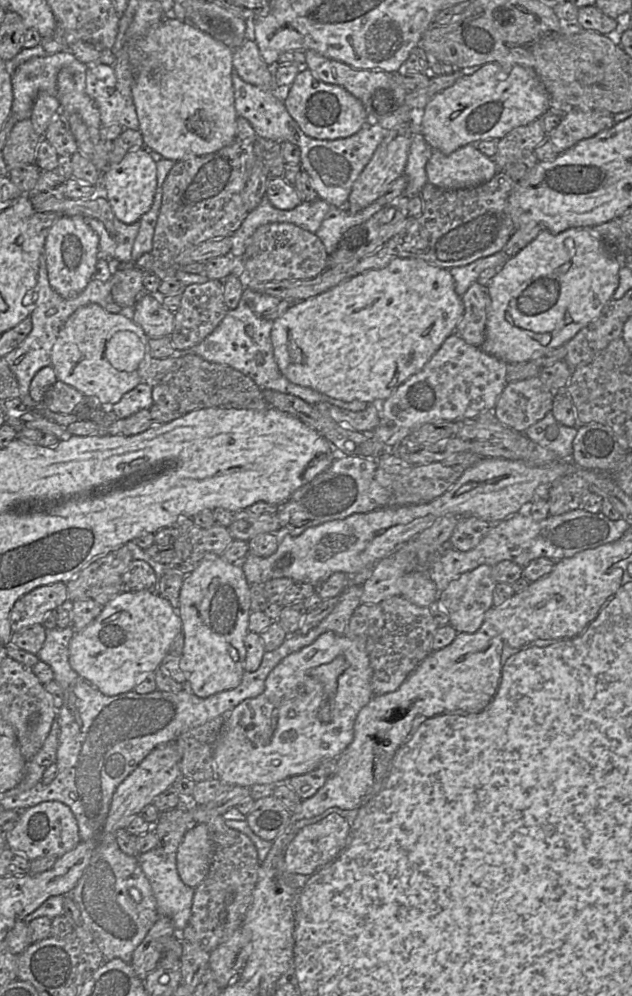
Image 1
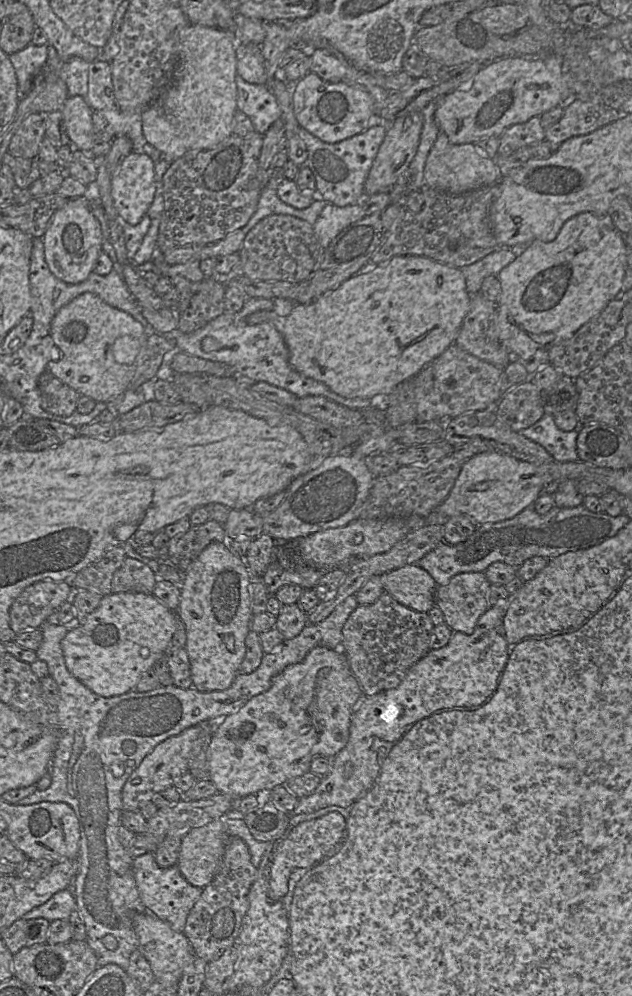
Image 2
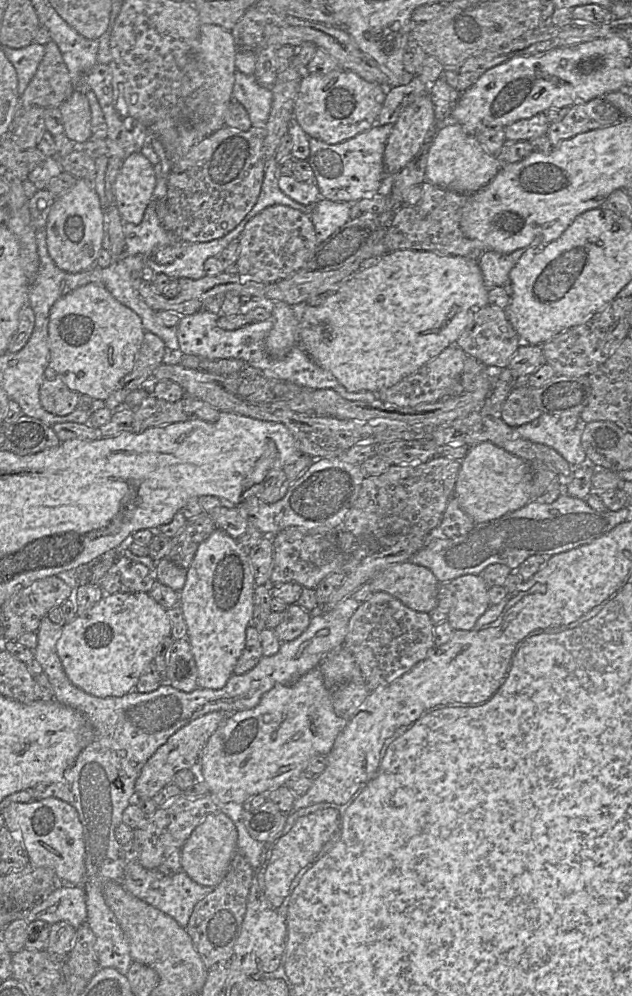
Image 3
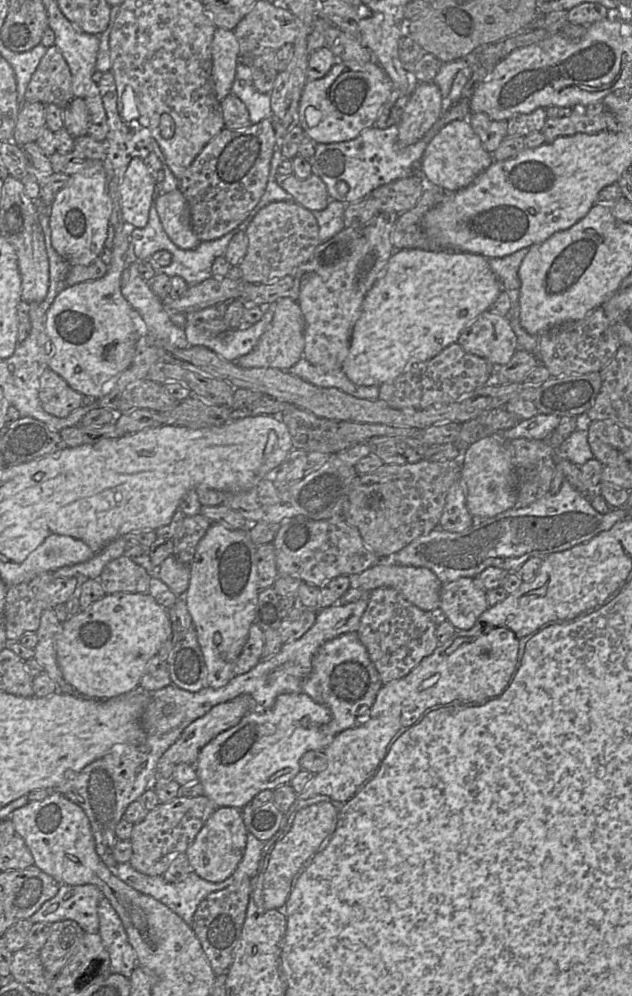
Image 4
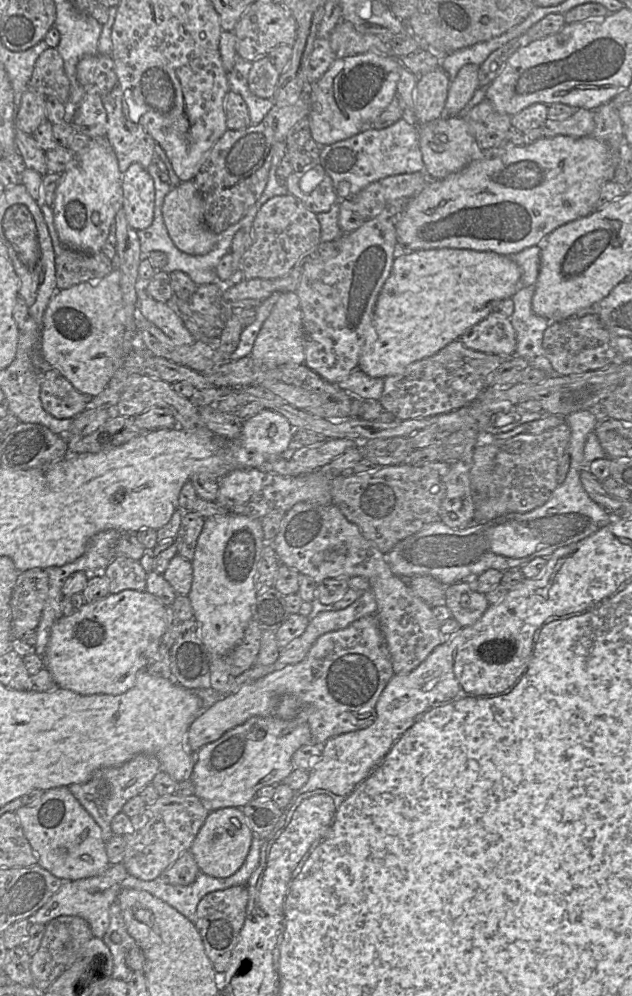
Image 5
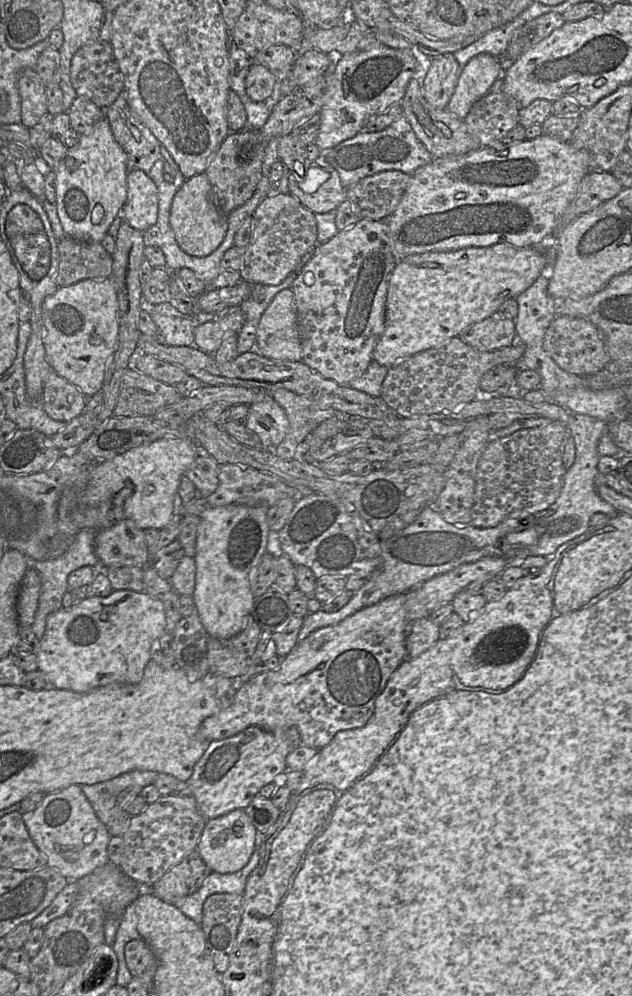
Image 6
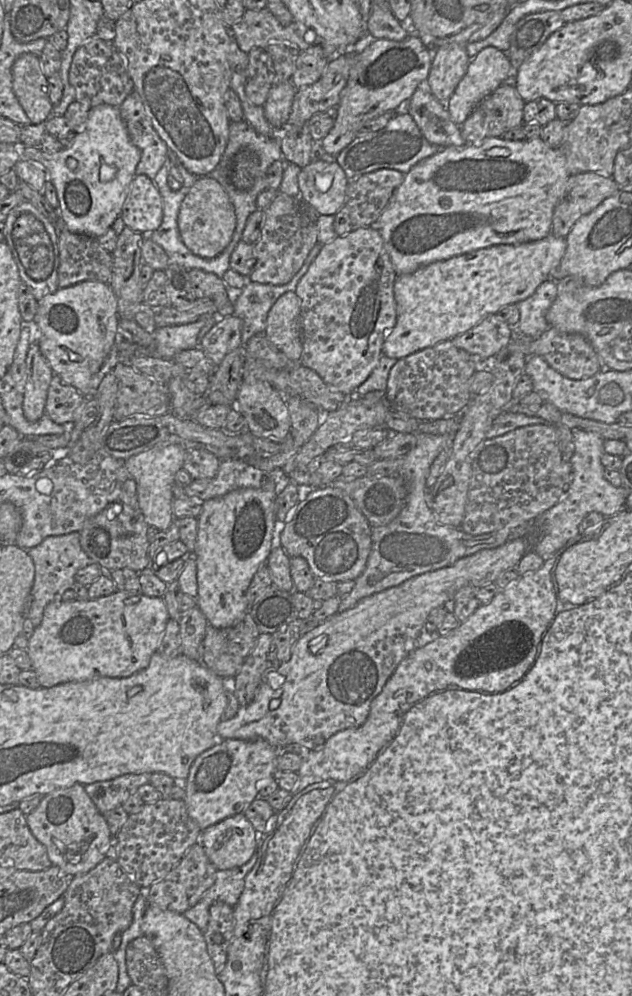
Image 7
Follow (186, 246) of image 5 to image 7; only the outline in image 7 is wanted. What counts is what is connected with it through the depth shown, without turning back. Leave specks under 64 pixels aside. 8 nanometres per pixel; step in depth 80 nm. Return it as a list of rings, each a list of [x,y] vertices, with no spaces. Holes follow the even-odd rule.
[[[209,174],[198,177],[183,199],[177,218],[180,236],[191,252],[203,258],[220,254],[236,226],[234,205],[224,187]]]

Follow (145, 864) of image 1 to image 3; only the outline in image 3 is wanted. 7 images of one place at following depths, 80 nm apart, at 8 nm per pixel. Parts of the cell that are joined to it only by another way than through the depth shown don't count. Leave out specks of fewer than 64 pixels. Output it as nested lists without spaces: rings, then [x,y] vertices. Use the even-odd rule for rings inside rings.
[[[137,860],[126,863],[122,885],[133,896],[169,915],[185,929],[188,926],[196,904],[215,888],[213,886],[203,886],[196,883],[184,870],[172,876],[167,876],[158,869],[149,870],[144,868]]]

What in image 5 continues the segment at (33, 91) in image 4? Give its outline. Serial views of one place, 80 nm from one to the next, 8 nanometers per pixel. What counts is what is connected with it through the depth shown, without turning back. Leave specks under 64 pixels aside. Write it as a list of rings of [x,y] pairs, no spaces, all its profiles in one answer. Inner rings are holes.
[[[48,48],[37,59],[28,83],[29,89],[53,96],[67,103],[70,96],[70,81],[65,73],[64,61],[56,48]]]

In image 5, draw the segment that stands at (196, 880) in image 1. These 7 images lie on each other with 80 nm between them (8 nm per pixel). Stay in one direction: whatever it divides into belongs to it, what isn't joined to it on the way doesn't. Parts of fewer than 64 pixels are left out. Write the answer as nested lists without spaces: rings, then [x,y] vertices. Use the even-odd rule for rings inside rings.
[[[221,808],[209,813],[189,851],[202,873],[215,878],[228,878],[245,862],[253,837],[241,808]]]

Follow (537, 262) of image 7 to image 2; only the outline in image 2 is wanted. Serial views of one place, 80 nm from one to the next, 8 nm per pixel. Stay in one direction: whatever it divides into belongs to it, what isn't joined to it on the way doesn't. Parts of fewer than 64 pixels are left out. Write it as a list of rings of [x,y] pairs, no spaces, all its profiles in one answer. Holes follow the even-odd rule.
[[[399,255],[385,263],[364,266],[359,273],[351,276],[329,293],[309,304],[294,304],[286,315],[266,322],[271,322],[281,333],[289,350],[289,363],[297,372],[326,384],[333,392],[344,398],[372,399],[375,396],[390,395],[399,384],[419,373],[451,344],[455,343],[463,320],[469,311],[470,299],[471,296],[466,289],[466,281],[461,268],[448,266],[423,256]]]

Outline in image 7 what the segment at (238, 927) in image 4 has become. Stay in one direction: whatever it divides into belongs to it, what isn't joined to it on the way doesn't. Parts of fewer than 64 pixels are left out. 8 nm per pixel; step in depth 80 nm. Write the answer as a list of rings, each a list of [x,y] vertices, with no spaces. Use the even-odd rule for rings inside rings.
[[[215,901],[209,908],[209,920],[203,935],[217,975],[226,965],[234,927],[234,907]]]

